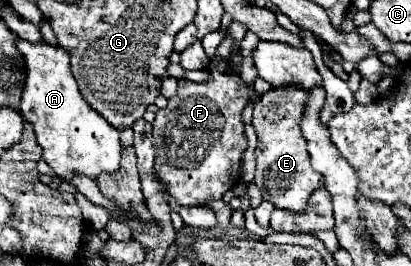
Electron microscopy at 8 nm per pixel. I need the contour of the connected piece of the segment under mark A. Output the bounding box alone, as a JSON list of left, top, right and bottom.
[18,41,122,181]

